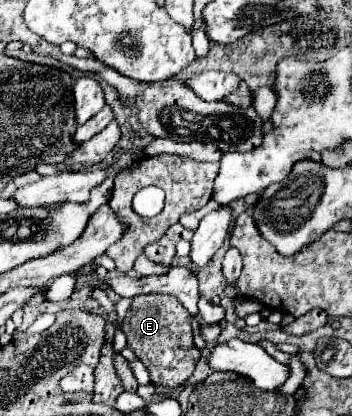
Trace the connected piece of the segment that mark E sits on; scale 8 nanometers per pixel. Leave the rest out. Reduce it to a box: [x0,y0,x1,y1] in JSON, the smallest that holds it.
[121,293,201,388]

